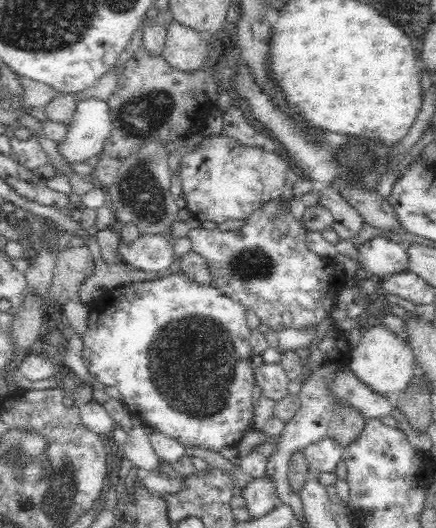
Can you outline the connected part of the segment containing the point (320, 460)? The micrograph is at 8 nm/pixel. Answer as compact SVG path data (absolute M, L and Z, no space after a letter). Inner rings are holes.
M327 436L304 449L308 468L323 472L335 472L337 463L342 460L343 448L333 437Z

